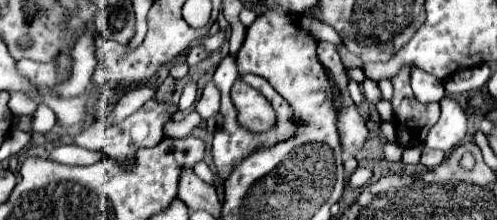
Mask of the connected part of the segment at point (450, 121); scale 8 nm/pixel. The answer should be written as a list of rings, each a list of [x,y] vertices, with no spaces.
[[[442,99],[440,105],[442,105],[442,115],[438,123],[430,129],[430,135],[426,137],[424,145],[430,149],[452,151],[462,143],[466,135],[466,113],[452,99]]]

